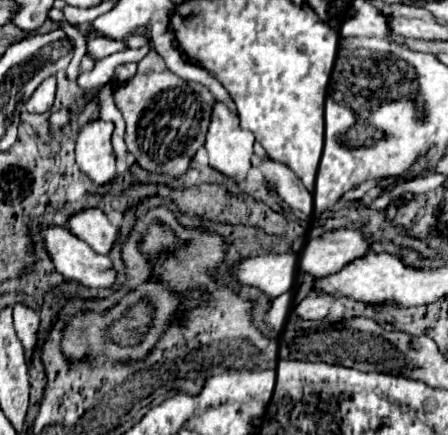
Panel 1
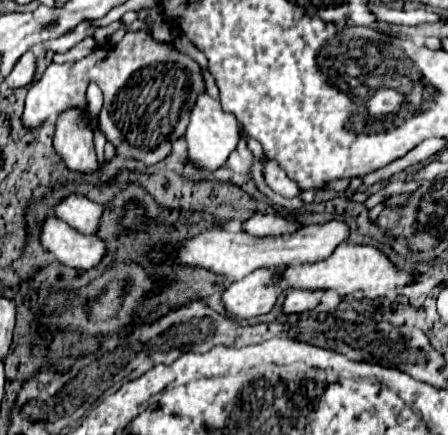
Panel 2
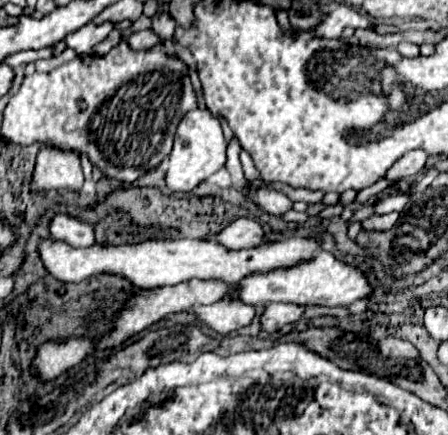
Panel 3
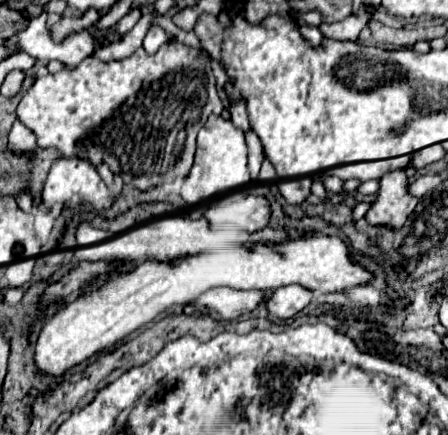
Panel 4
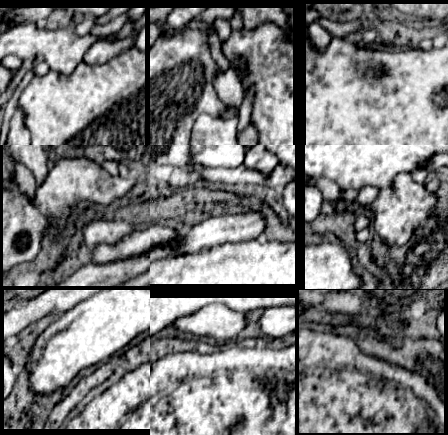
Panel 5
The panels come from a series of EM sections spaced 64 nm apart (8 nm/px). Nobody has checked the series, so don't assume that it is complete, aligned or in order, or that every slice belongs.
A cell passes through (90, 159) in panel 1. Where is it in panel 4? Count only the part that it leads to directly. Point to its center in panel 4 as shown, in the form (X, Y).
(68, 175)

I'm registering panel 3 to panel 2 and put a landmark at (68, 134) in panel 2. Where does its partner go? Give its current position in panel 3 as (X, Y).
(52, 143)

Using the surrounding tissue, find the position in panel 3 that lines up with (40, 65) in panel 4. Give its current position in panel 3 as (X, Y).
(22, 66)

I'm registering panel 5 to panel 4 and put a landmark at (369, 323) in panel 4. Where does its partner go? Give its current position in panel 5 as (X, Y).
(366, 327)

